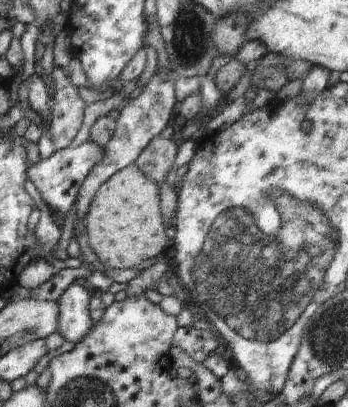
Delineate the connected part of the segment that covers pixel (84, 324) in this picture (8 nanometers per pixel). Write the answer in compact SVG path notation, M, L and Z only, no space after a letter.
M72 282L55 301L57 305L57 329L66 341L78 343L92 327L88 287Z

